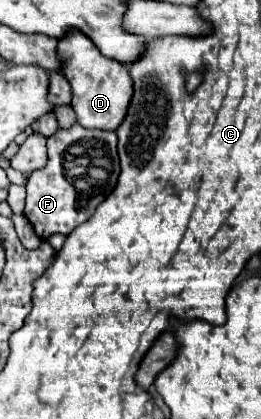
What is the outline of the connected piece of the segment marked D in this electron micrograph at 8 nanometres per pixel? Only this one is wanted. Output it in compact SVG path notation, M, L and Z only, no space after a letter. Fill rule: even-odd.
M70 31L64 39L58 41L58 55L66 63L62 75L72 87L72 109L76 111L78 123L86 129L116 131L120 121L124 121L124 113L128 113L128 101L132 99L132 79L128 67L104 57L80 31Z

